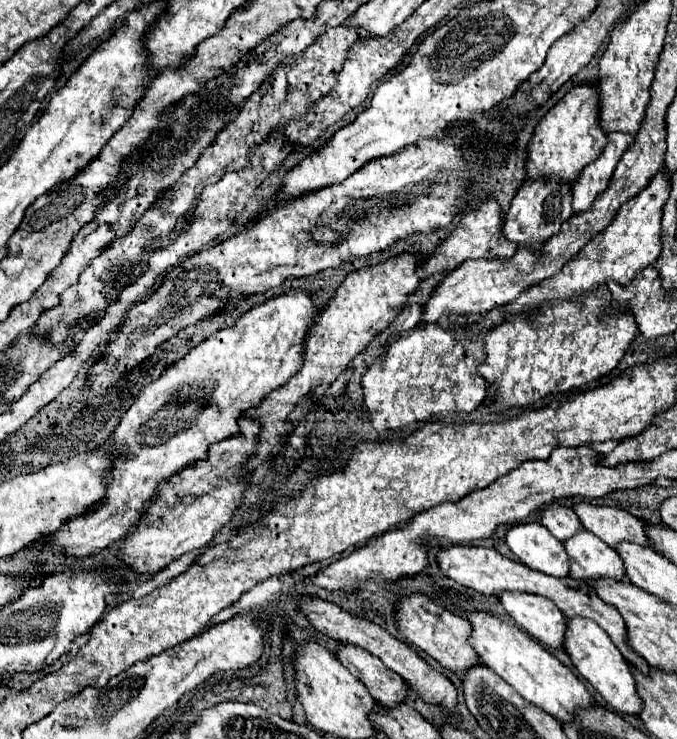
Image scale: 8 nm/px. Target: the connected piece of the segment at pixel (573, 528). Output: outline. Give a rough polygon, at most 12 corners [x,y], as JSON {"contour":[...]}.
{"contour":[[559,504],[539,520],[557,540],[567,540],[583,526],[577,514]]}

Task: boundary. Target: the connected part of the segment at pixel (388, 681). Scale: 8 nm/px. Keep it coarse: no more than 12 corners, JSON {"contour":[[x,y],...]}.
{"contour":[[341,642],[337,660],[393,706],[405,682],[371,652]]}

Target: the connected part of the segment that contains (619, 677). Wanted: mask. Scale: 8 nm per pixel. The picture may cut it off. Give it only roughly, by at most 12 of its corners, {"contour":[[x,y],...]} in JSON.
{"contour":[[589,618],[567,620],[577,672],[621,714],[641,698],[629,662]]}

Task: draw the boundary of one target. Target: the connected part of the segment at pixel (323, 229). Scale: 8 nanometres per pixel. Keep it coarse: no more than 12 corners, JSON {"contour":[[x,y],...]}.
{"contour":[[317,226],[313,238],[319,244],[339,242],[329,226]]}

